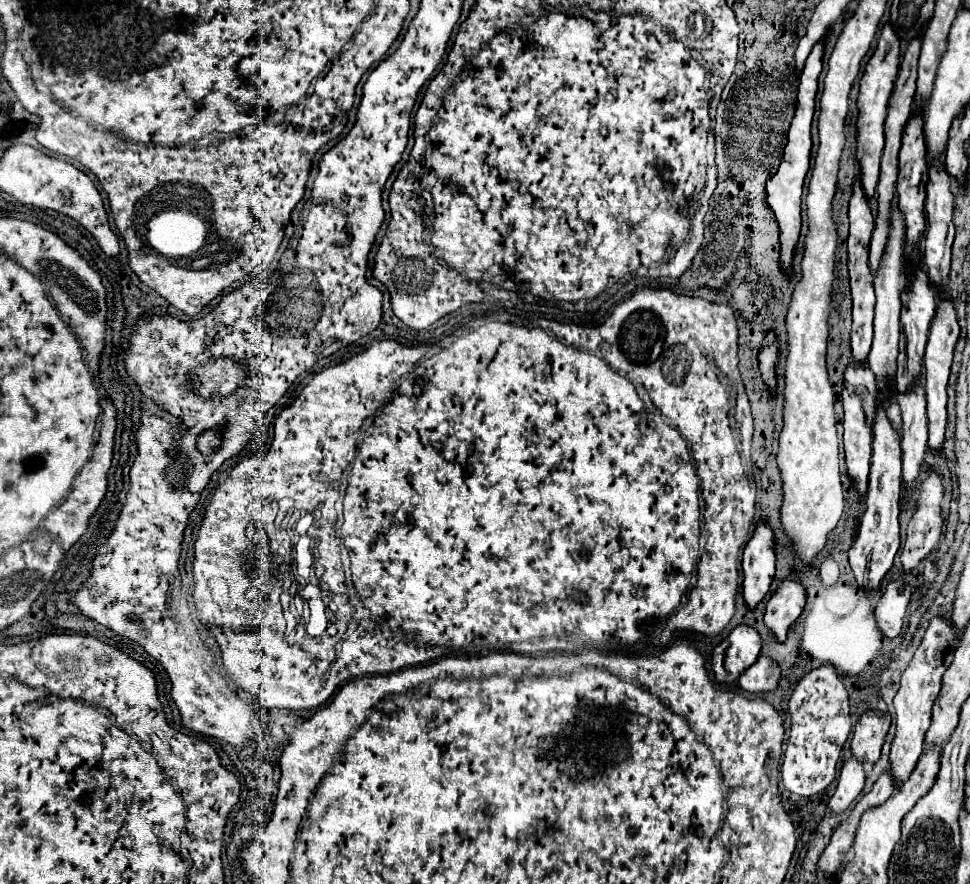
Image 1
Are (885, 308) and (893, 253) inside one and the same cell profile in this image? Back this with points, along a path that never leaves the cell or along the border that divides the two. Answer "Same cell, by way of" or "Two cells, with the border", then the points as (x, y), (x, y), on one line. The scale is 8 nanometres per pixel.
Same cell, by way of (886, 298)

